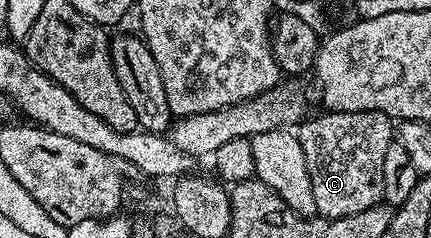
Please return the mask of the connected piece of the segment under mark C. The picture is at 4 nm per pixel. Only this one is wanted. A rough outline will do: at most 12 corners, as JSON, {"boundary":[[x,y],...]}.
{"boundary":[[321,112],[297,127],[323,218],[382,202],[396,138],[384,112]]}

